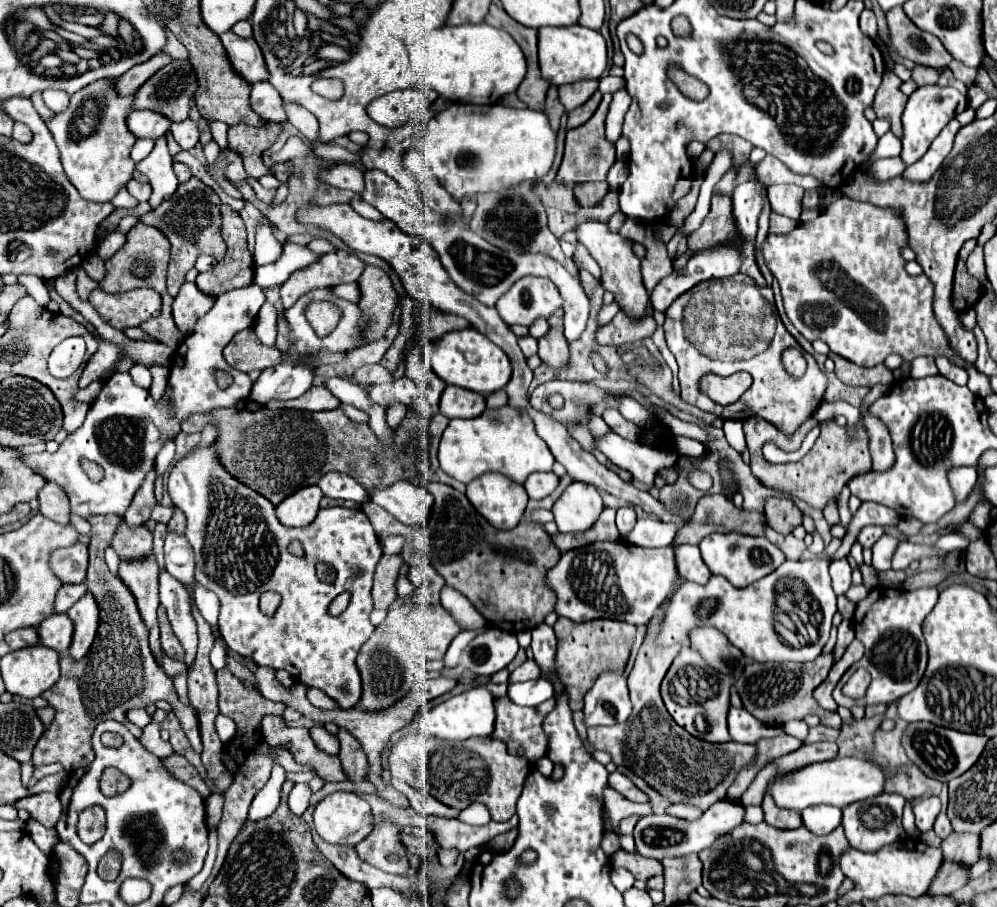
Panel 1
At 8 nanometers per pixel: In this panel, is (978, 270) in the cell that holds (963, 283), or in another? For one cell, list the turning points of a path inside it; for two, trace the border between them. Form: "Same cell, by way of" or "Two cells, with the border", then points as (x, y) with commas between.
Two cells, with the border (978, 244), (973, 249), (973, 252), (967, 257), (966, 270), (975, 279), (977, 279), (977, 281), (980, 281), (980, 283), (982, 284)

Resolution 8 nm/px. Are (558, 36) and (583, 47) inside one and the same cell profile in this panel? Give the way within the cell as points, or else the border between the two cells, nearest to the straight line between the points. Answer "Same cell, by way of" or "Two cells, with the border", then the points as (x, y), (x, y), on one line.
Same cell, by way of (572, 42)

